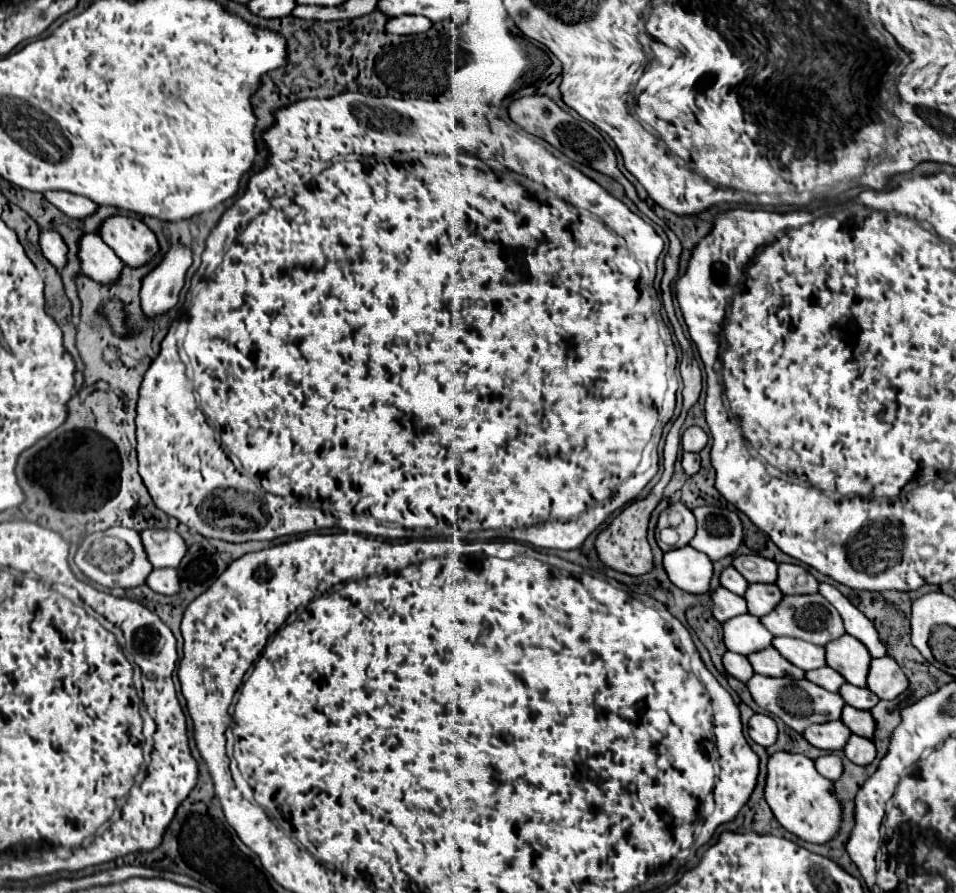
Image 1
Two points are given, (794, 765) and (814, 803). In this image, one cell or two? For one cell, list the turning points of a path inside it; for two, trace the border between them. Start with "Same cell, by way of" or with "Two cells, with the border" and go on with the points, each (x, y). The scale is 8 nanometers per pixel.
Same cell, by way of (804, 785), (818, 802)

